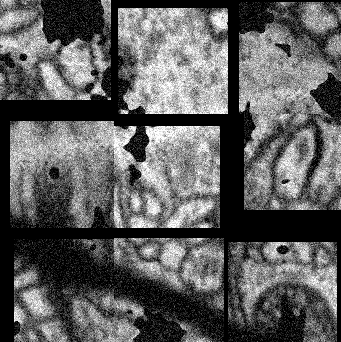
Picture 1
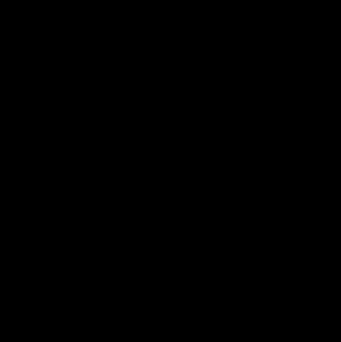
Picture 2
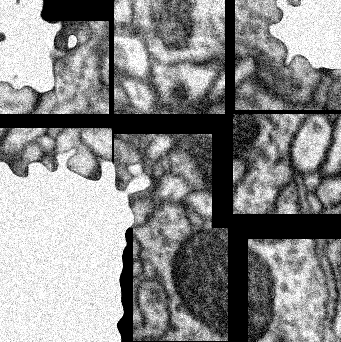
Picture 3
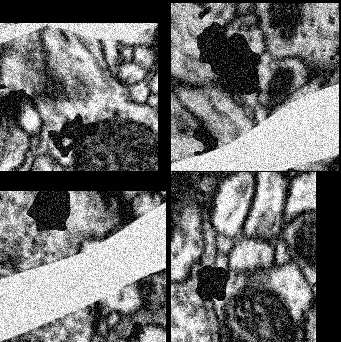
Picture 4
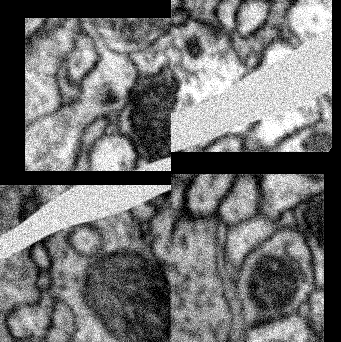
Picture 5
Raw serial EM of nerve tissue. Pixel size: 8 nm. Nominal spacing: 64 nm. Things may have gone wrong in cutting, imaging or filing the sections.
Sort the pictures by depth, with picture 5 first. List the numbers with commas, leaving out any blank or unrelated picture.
5, 3, 4, 1

